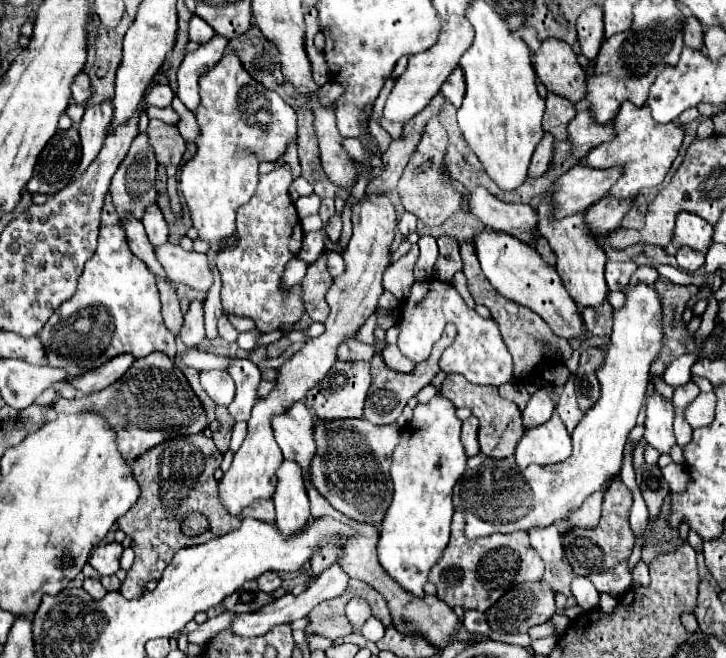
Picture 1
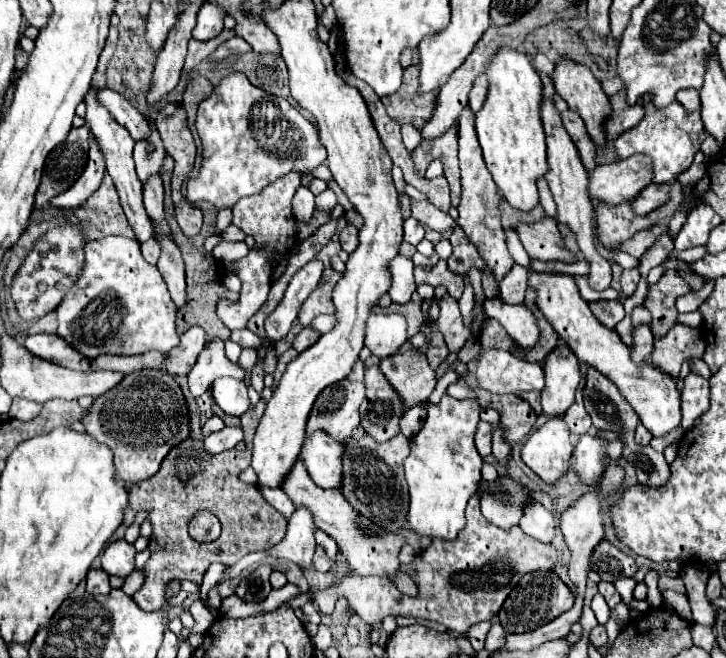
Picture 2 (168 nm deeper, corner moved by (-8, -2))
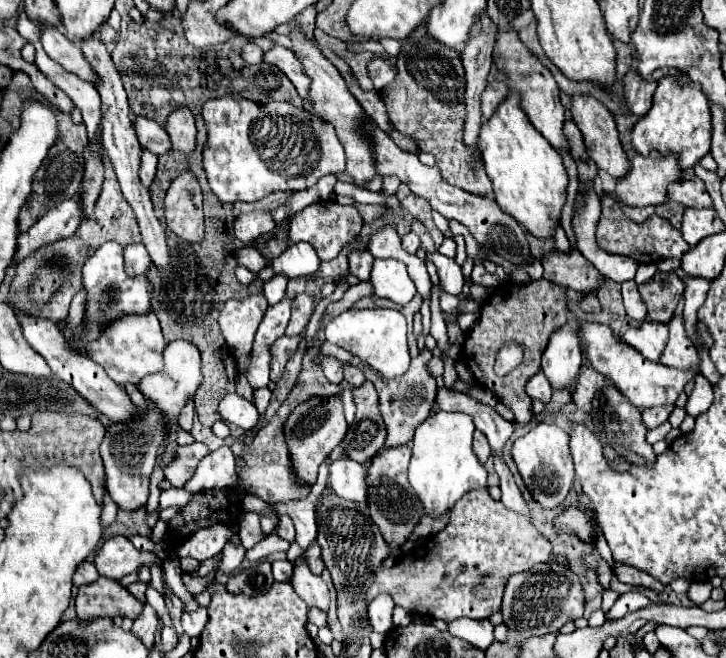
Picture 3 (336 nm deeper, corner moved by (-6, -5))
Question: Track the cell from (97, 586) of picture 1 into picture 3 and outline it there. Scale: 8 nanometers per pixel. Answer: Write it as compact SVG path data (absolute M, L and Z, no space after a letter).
M86 560L86 562L82 562L82 566L78 566L78 570L74 574L74 584L88 586L88 584L94 584L98 578L100 578L100 574L98 574L96 566L90 560Z

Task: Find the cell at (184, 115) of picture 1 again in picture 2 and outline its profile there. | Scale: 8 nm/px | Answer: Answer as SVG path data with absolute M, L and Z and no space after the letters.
M224 29L222 31L222 35L220 37L216 37L216 39L212 39L212 41L196 41L196 39L190 39L188 41L188 55L186 55L186 67L184 67L184 71L182 71L182 75L186 77L188 73L190 73L190 69L194 67L194 65L198 65L196 61L202 61L204 57L208 57L210 53L214 53L216 51L216 47L220 47L228 37L232 39L236 33L232 31L232 29Z

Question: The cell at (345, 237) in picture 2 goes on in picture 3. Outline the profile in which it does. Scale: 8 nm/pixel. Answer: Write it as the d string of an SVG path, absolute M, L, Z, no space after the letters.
M352 250L348 254L348 264L350 264L350 274L358 276L362 282L366 282L370 278L370 270L372 270L372 254L368 250Z

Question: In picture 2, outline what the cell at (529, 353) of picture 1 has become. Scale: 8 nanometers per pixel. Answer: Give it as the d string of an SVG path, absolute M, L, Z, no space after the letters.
M466 107L460 113L460 125L458 125L458 135L460 135L460 171L462 171L462 203L458 207L458 225L464 227L464 233L468 235L468 239L476 245L480 257L492 267L496 281L500 281L510 267L514 265L514 259L508 253L506 247L506 233L500 225L500 191L496 187L496 183L492 181L484 159L482 159L482 149L474 131L474 113L470 111L470 107Z

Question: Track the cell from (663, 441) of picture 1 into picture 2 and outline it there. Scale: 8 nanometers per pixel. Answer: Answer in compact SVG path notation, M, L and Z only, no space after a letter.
M532 273L528 277L528 285L536 289L538 297L538 309L544 313L548 323L556 329L560 339L566 341L566 345L576 353L576 357L596 367L600 373L604 373L612 383L616 383L622 397L632 405L632 409L638 413L640 421L648 431L652 431L654 437L660 437L668 431L672 431L676 425L680 425L680 391L676 389L676 379L668 373L656 369L652 363L634 363L630 357L630 347L622 343L620 335L614 329L604 327L598 323L598 319L592 315L588 303L580 297L576 281L570 275L550 275L550 273Z

